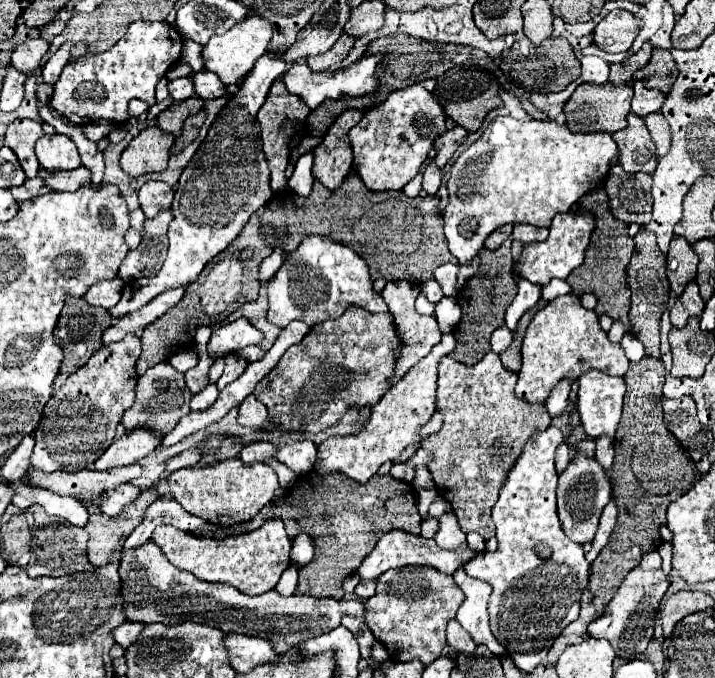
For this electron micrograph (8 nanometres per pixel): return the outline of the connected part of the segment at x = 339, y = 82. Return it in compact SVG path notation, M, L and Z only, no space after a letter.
M380 55L378 57L366 57L360 59L356 65L340 71L340 73L332 73L332 71L324 71L324 73L312 73L308 69L306 63L292 63L292 67L282 75L282 83L286 85L288 91L292 91L294 95L300 95L302 101L310 107L316 109L326 97L342 97L346 93L374 93L378 87L378 79L374 75L376 65L380 63Z

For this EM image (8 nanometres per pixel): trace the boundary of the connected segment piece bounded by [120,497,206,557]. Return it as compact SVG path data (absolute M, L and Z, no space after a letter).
M158 497L144 513L144 521L130 533L130 537L126 539L124 547L120 549L120 557L128 551L128 549L138 549L140 545L144 545L144 541L150 539L152 531L162 525L162 523L170 523L176 529L182 531L196 531L202 529L206 525L206 521L202 521L196 515L186 513L174 499L170 497Z

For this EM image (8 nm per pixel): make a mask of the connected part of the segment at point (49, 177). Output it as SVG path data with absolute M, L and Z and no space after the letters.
M40 167L38 177L52 191L76 191L78 187L90 183L90 171L86 167L78 167L72 171L60 171L60 173L48 173L48 169Z

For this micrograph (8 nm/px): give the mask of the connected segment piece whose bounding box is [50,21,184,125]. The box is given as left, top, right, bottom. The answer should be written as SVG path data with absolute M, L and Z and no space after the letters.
M134 21L126 35L108 51L86 53L76 61L66 63L60 79L54 85L50 105L76 125L96 119L124 123L128 121L130 99L142 99L148 105L156 103L156 85L166 75L166 71L178 63L182 41L182 35L170 23Z

